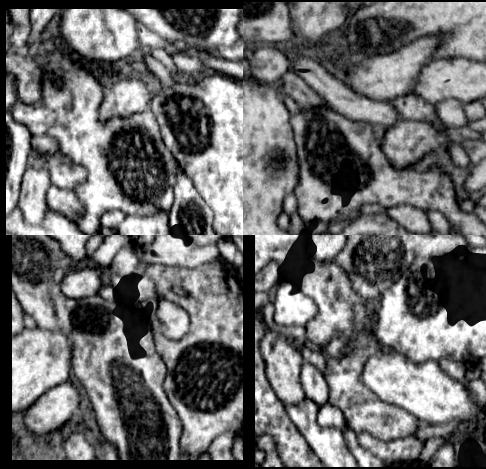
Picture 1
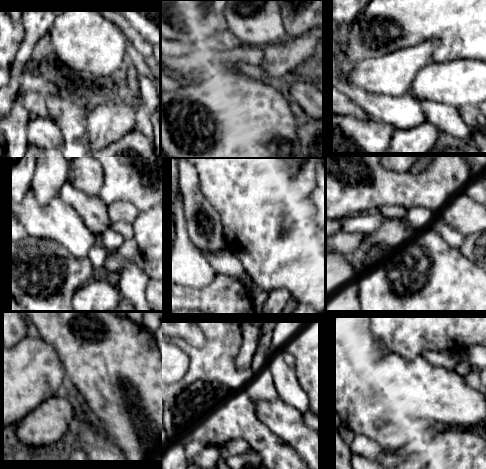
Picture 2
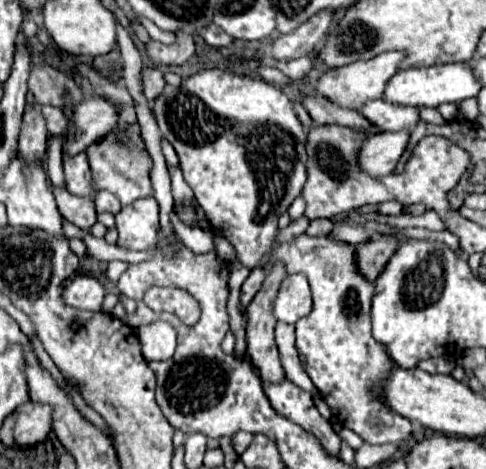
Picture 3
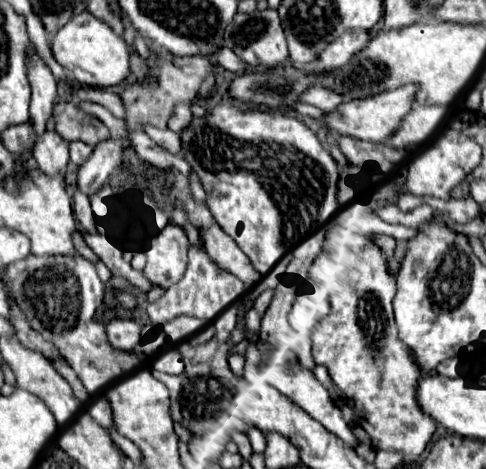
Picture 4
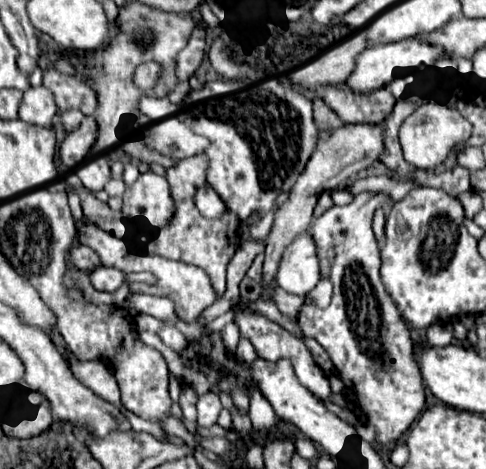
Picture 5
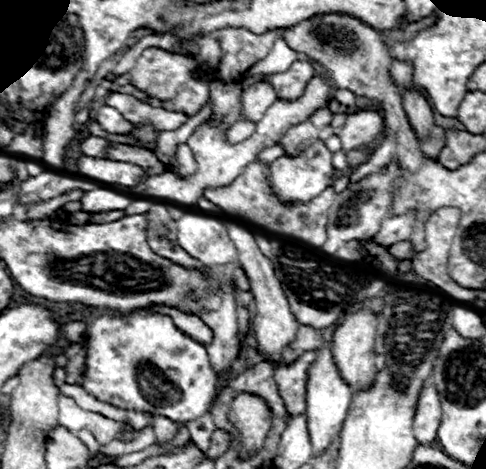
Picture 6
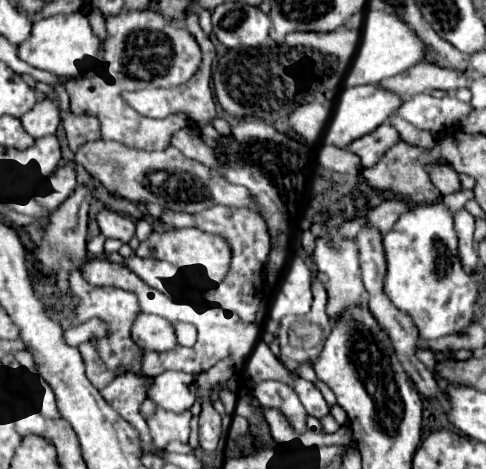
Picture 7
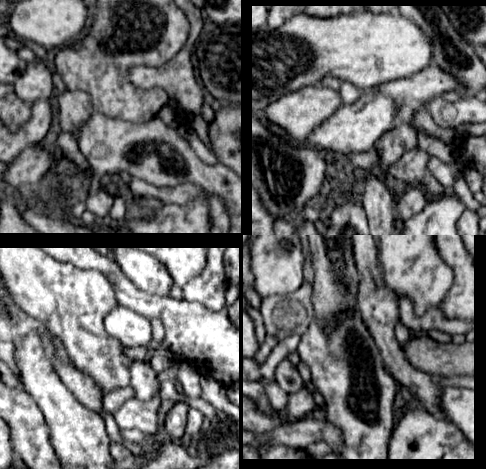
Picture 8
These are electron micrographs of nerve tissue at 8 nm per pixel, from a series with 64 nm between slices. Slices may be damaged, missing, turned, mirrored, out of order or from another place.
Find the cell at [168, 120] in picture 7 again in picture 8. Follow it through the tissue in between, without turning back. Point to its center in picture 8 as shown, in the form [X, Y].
[135, 25]

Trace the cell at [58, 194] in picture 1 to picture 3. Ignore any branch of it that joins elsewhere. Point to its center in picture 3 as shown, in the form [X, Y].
[79, 211]

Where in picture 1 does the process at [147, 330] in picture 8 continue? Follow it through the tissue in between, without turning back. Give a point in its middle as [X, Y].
[85, 283]

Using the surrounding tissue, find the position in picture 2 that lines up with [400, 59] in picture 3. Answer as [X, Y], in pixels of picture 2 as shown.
[414, 57]

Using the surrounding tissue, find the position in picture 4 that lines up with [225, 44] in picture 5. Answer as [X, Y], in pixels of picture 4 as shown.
[240, 80]

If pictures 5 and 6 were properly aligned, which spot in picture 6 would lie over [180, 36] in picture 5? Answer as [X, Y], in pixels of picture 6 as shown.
[460, 271]

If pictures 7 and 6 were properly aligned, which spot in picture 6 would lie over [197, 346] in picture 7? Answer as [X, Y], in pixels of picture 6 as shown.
[213, 139]

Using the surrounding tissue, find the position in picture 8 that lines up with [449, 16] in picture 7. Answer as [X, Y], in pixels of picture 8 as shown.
[470, 19]

